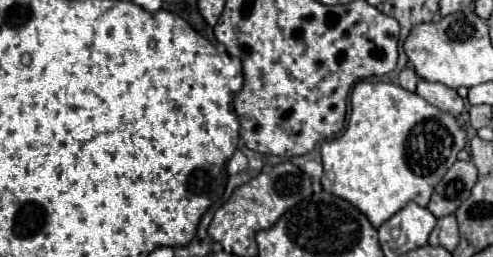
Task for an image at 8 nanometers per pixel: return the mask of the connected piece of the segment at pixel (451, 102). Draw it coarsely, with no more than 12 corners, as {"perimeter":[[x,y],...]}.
{"perimeter":[[418,80],[416,94],[438,110],[460,116],[464,102],[456,90]]}

